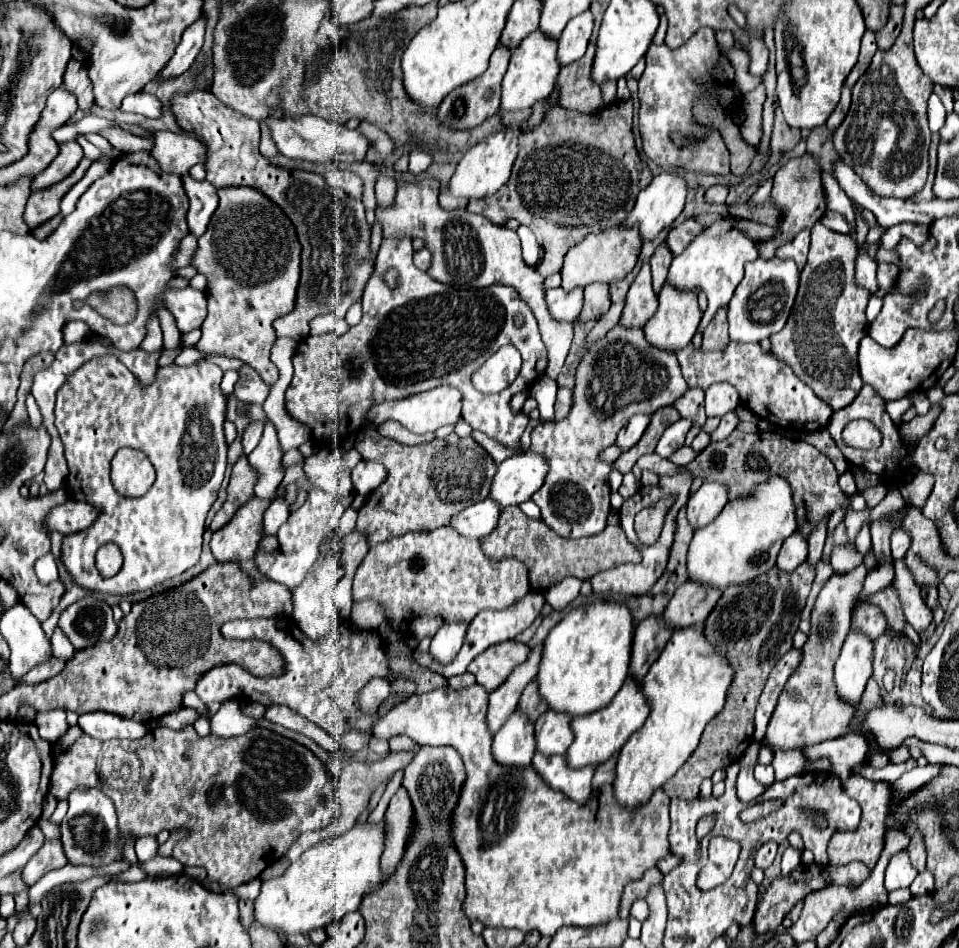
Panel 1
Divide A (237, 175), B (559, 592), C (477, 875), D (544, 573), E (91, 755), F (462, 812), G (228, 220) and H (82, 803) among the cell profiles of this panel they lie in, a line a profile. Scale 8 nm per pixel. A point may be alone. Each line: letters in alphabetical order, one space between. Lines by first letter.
A
B
C F
D
E
G
H

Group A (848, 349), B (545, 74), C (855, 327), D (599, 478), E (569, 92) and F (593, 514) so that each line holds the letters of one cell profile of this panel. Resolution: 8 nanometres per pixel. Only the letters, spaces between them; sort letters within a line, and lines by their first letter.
A C
B
D F
E

